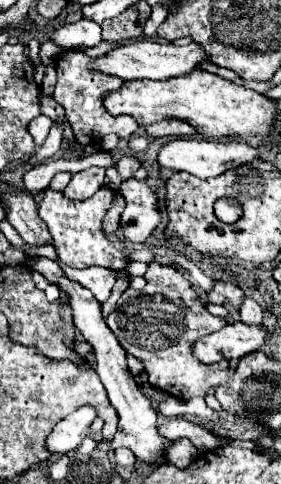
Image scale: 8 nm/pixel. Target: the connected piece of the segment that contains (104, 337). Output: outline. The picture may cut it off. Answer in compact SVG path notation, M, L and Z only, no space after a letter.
M33 256L33 262L31 262L31 270L37 270L41 272L43 276L47 276L49 282L55 282L59 284L61 290L65 290L69 294L69 300L71 300L71 306L73 306L73 320L77 324L77 330L85 336L85 340L93 346L95 350L95 370L109 394L109 402L111 406L117 410L119 414L119 428L117 428L117 434L115 438L109 443L99 443L97 449L108 452L115 450L120 446L125 448L131 448L135 452L135 456L143 462L163 462L163 454L165 454L165 448L171 444L171 440L165 440L161 438L161 434L157 432L157 414L151 406L151 400L139 390L139 384L135 382L135 378L129 374L129 368L127 368L127 358L125 358L125 350L121 348L121 344L117 342L117 338L113 336L113 332L109 330L109 326L105 324L105 318L101 316L101 306L99 302L95 300L95 296L83 288L81 284L73 282L73 280L67 280L67 276L63 274L61 266L49 258L43 258L43 256Z

